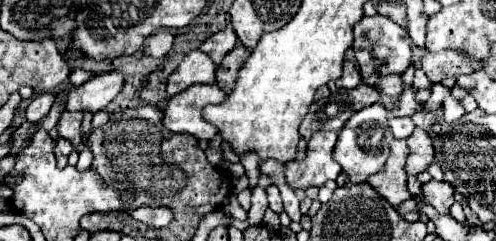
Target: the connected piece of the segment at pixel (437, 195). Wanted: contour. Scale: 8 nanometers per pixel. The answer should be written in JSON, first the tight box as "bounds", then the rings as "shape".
{"bounds":[422,181,454,213],"shape":[[[428,181],[422,185],[422,195],[426,203],[430,203],[438,213],[448,213],[454,203],[454,187],[444,181]]]}

